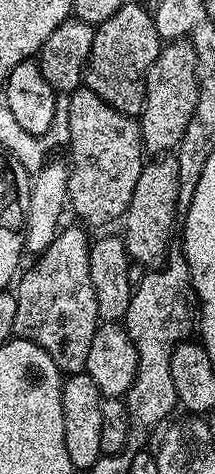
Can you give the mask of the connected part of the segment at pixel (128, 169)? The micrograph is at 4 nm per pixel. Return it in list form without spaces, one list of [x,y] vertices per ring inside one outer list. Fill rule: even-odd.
[[[79,87],[69,94],[69,98],[70,178],[66,192],[69,208],[74,208],[75,215],[87,221],[82,222],[87,226],[106,225],[117,217],[118,220],[125,218],[144,164],[142,126],[135,118],[108,107],[108,103],[91,89]]]

